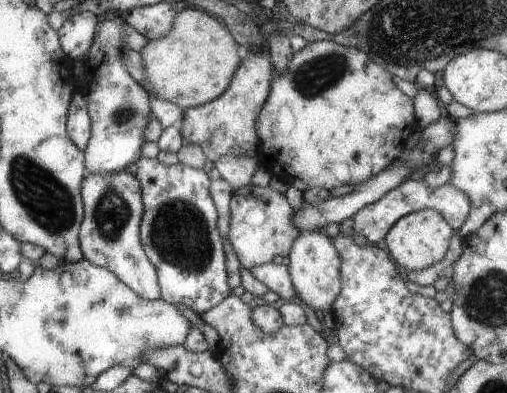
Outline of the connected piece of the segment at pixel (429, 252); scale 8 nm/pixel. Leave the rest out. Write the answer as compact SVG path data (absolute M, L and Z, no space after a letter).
M422 209L401 216L381 240L381 246L391 255L393 262L416 272L437 263L447 251L450 237L454 234L444 217L434 209Z

